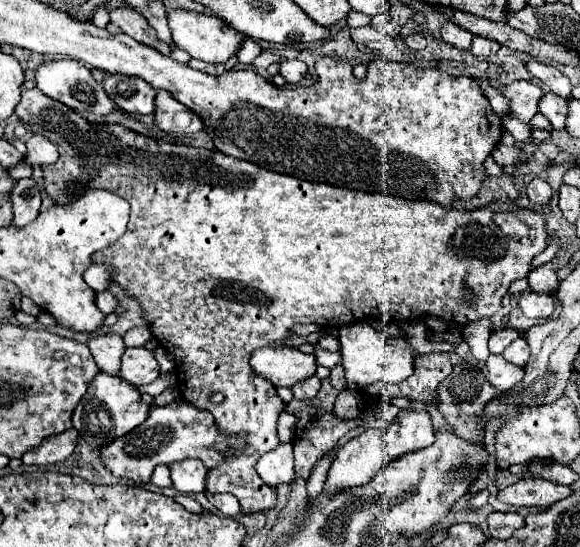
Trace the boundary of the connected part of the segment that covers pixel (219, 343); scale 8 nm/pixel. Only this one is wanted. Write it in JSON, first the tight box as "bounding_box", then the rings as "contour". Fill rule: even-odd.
{"bounding_box":[16,87,546,513],"contour":[[[22,87],[22,101],[16,107],[16,117],[20,121],[24,121],[26,125],[32,127],[32,133],[36,135],[56,135],[62,139],[62,143],[68,147],[68,151],[60,149],[60,157],[56,163],[52,165],[42,165],[42,173],[44,173],[44,187],[46,187],[46,195],[54,201],[54,203],[64,203],[68,205],[70,201],[74,201],[76,197],[84,195],[90,189],[108,189],[112,193],[118,193],[120,197],[124,197],[130,207],[130,223],[128,223],[128,231],[122,235],[122,239],[118,239],[118,243],[114,243],[108,251],[98,251],[96,257],[92,257],[92,263],[100,263],[100,265],[108,265],[112,269],[112,279],[130,295],[134,297],[140,307],[142,307],[142,315],[146,321],[146,327],[150,329],[152,337],[158,341],[158,345],[162,349],[166,349],[168,353],[172,353],[172,361],[174,361],[174,371],[176,371],[176,385],[180,389],[180,395],[184,401],[192,403],[198,409],[206,409],[216,417],[216,423],[222,431],[226,433],[246,433],[248,439],[248,447],[242,455],[228,459],[228,463],[222,463],[222,467],[216,467],[212,471],[208,471],[206,475],[206,493],[232,493],[242,507],[242,513],[256,513],[256,511],[264,511],[268,507],[274,505],[276,501],[276,491],[272,487],[268,487],[266,483],[262,483],[262,479],[256,477],[254,465],[256,461],[268,453],[270,449],[278,447],[278,435],[276,435],[276,421],[278,415],[284,409],[282,399],[276,393],[276,387],[262,375],[258,375],[252,365],[250,365],[250,357],[258,347],[284,347],[284,341],[288,337],[292,337],[292,327],[298,323],[316,323],[322,327],[344,327],[350,325],[354,321],[372,321],[372,319],[390,319],[390,321],[412,321],[412,319],[424,319],[428,315],[440,317],[444,321],[448,321],[450,325],[468,325],[472,321],[484,319],[484,317],[492,317],[498,309],[500,309],[500,301],[502,295],[508,291],[510,283],[514,283],[516,279],[526,277],[526,273],[530,271],[530,261],[534,255],[542,253],[546,249],[546,229],[544,229],[544,217],[534,215],[526,209],[520,209],[518,205],[508,205],[508,203],[494,203],[490,207],[482,207],[476,211],[446,211],[444,207],[438,207],[438,203],[426,203],[426,201],[406,201],[406,199],[394,199],[390,195],[370,195],[370,193],[360,193],[360,191],[352,191],[352,189],[340,189],[340,187],[330,187],[330,185],[322,185],[322,183],[312,183],[312,181],[302,181],[290,175],[282,175],[282,173],[274,173],[270,169],[264,169],[260,165],[254,165],[250,161],[240,161],[228,155],[222,155],[220,151],[208,151],[208,149],[198,149],[198,147],[190,147],[190,145],[174,145],[174,143],[166,143],[166,141],[158,141],[152,137],[146,137],[142,133],[136,133],[124,125],[118,123],[88,123],[80,113],[72,111],[70,107],[66,107],[64,103],[58,103],[46,95],[42,95],[38,89],[26,89]],[[498,219],[520,219],[520,239],[514,239],[510,235],[506,235],[502,231],[502,227],[496,223]],[[462,283],[468,283],[470,289],[474,289],[474,293],[478,295],[478,301],[474,307],[466,305],[462,299]],[[210,391],[220,391],[224,393],[224,403],[222,405],[212,405],[208,401],[208,393]]]}

